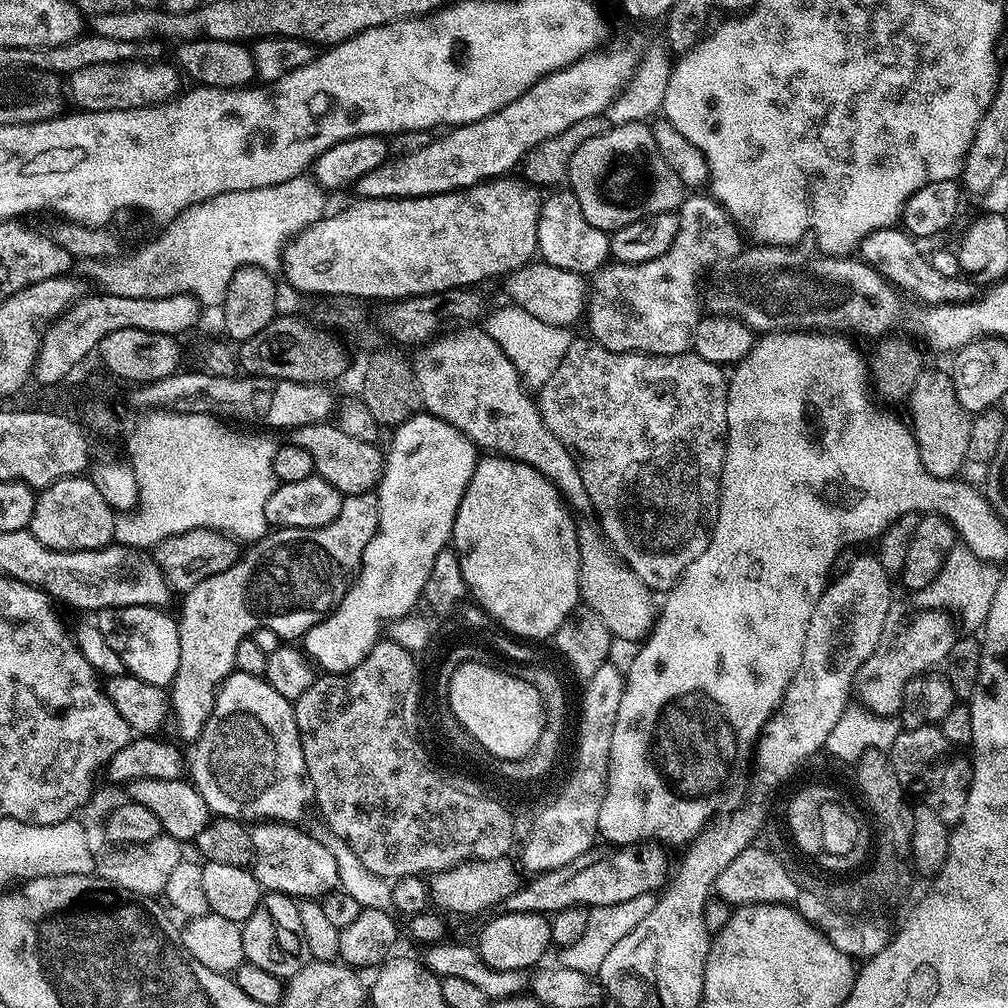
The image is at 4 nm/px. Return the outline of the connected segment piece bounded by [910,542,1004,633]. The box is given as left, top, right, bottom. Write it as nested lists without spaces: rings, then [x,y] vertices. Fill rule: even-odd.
[[[958,542],[955,546],[951,548],[951,550],[948,551],[948,554],[946,556],[946,561],[944,561],[942,566],[942,570],[938,572],[938,576],[934,578],[934,581],[931,582],[930,586],[923,587],[922,590],[918,590],[911,595],[910,599],[912,599],[912,602],[914,604],[912,606],[916,607],[917,609],[920,609],[921,611],[947,611],[952,614],[957,614],[956,612],[958,612],[960,613],[960,620],[958,616],[958,622],[959,622],[959,625],[960,625],[960,622],[962,624],[962,626],[960,625],[961,631],[962,632],[963,630],[966,632],[976,631],[977,633],[978,631],[981,631],[983,629],[984,625],[988,621],[990,606],[993,605],[994,595],[997,594],[998,586],[1001,584],[1001,578],[1004,575],[1004,572],[1003,572],[1003,569],[999,569],[999,568],[1001,567],[997,563],[994,563],[994,562],[990,563],[989,561],[978,559],[977,555],[974,554],[974,552],[970,550],[969,547],[966,547],[965,544],[961,544]]]

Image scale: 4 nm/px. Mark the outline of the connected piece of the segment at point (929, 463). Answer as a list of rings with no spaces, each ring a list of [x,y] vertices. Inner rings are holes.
[[[925,367],[918,374],[918,382],[914,382],[914,390],[908,396],[906,407],[922,466],[926,466],[931,476],[955,477],[964,459],[968,460],[970,456],[968,447],[973,417],[962,406],[962,402],[958,402],[951,375],[945,369],[943,372],[940,368]]]

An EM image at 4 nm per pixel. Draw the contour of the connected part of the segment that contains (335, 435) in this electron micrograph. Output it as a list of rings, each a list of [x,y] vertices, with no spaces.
[[[332,422],[311,424],[301,428],[293,428],[290,442],[306,454],[310,454],[315,475],[321,476],[330,486],[334,486],[344,496],[353,496],[359,492],[371,492],[379,485],[384,474],[385,455],[379,447],[361,438],[351,437],[344,426],[335,428]]]

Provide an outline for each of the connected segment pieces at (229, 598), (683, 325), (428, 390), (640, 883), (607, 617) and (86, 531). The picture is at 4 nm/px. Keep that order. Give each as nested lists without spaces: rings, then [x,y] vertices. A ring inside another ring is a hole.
[[[277,528],[261,540],[249,543],[243,549],[243,555],[233,559],[228,568],[197,582],[186,592],[184,609],[178,613],[181,653],[177,673],[170,685],[170,712],[173,717],[176,715],[176,732],[182,739],[194,742],[202,734],[202,726],[206,726],[212,713],[214,693],[223,685],[220,683],[224,679],[225,683],[233,675],[234,650],[238,642],[249,639],[259,628],[274,630],[281,633],[285,641],[292,642],[296,635],[297,639],[319,622],[319,618],[304,616],[304,612],[276,612],[276,604],[280,604],[280,584],[284,584],[284,590],[288,589],[288,584],[292,584],[292,588],[300,588],[296,572],[300,572],[300,544],[296,544],[296,528]],[[272,564],[280,564],[280,568],[284,568],[284,572],[280,572],[284,580],[272,572]]]
[[[704,194],[685,195],[684,202],[678,209],[678,234],[666,254],[652,258],[645,264],[608,262],[591,277],[590,311],[586,316],[586,324],[592,327],[591,339],[606,346],[606,350],[645,352],[647,356],[673,356],[691,349],[692,335],[702,318],[702,311],[700,312],[696,302],[696,287],[700,284],[700,275],[711,264],[719,265],[725,258],[737,256],[746,244],[740,237],[741,225],[731,213],[711,195],[700,195]]]
[[[468,330],[463,334],[445,334],[433,340],[432,343],[423,345],[417,351],[420,353],[417,354],[416,360],[414,359],[414,371],[421,405],[429,416],[442,418],[450,426],[457,428],[471,444],[476,445],[477,449],[488,454],[505,456],[508,460],[517,460],[541,472],[558,489],[564,497],[565,504],[573,513],[591,513],[590,494],[586,494],[586,485],[582,482],[576,457],[558,437],[550,434],[550,430],[544,425],[544,420],[540,416],[539,403],[534,399],[533,393],[529,391],[524,381],[520,379],[514,362],[506,358],[502,346],[498,346],[498,342],[494,342],[494,338],[490,338],[487,331],[472,331],[476,330]]]
[[[616,846],[608,850],[612,852],[604,852],[601,856],[595,856],[596,852],[591,850],[560,868],[533,875],[529,884],[521,883],[500,903],[499,911],[510,914],[553,914],[564,912],[567,908],[589,910],[629,901],[638,894],[659,893],[670,879],[668,860],[659,850],[656,846],[644,846],[639,850],[632,846]]]
[[[599,523],[579,525],[580,547],[580,599],[583,607],[589,608],[606,624],[617,640],[639,641],[651,629],[657,615],[657,605],[652,605],[653,589],[648,588],[624,563],[619,552],[608,543],[600,531]]]
[[[84,474],[62,478],[49,488],[39,489],[34,514],[30,518],[27,531],[42,542],[42,546],[73,552],[74,550],[98,550],[115,541],[114,526],[117,513],[98,494],[98,486]]]

